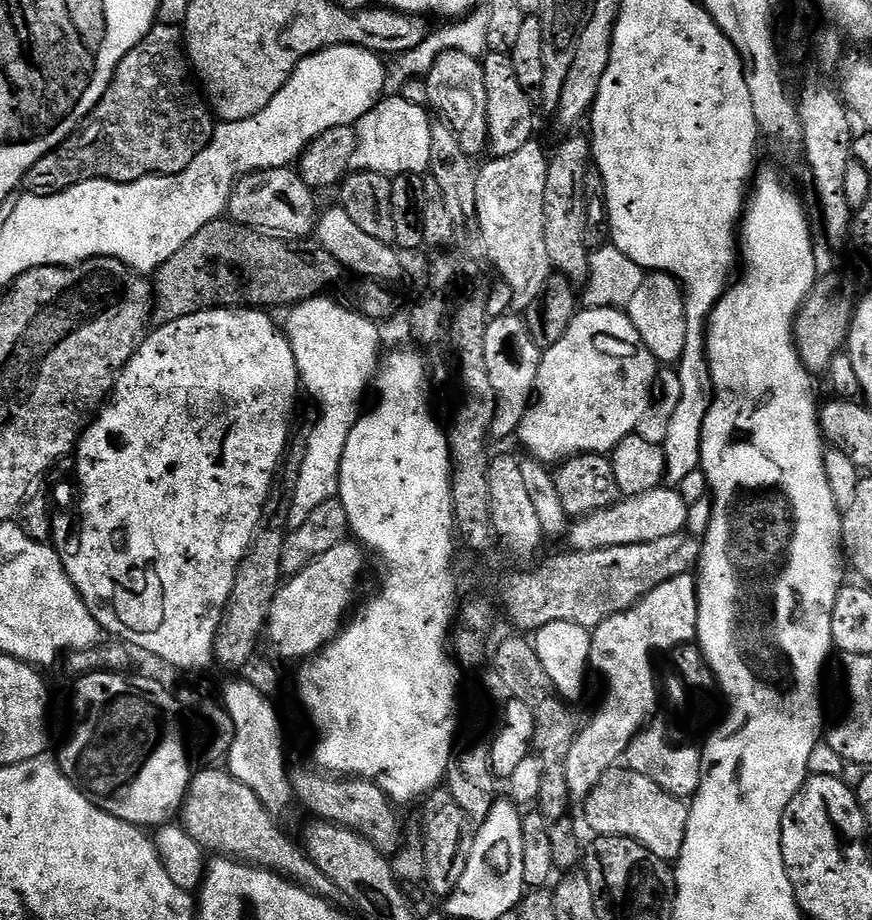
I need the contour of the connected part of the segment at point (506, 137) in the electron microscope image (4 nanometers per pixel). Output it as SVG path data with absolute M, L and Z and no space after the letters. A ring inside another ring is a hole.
M488 52L483 57L486 78L486 110L488 111L488 147L493 157L512 155L534 139L537 109L532 109L533 97L518 82L514 62L507 52Z

